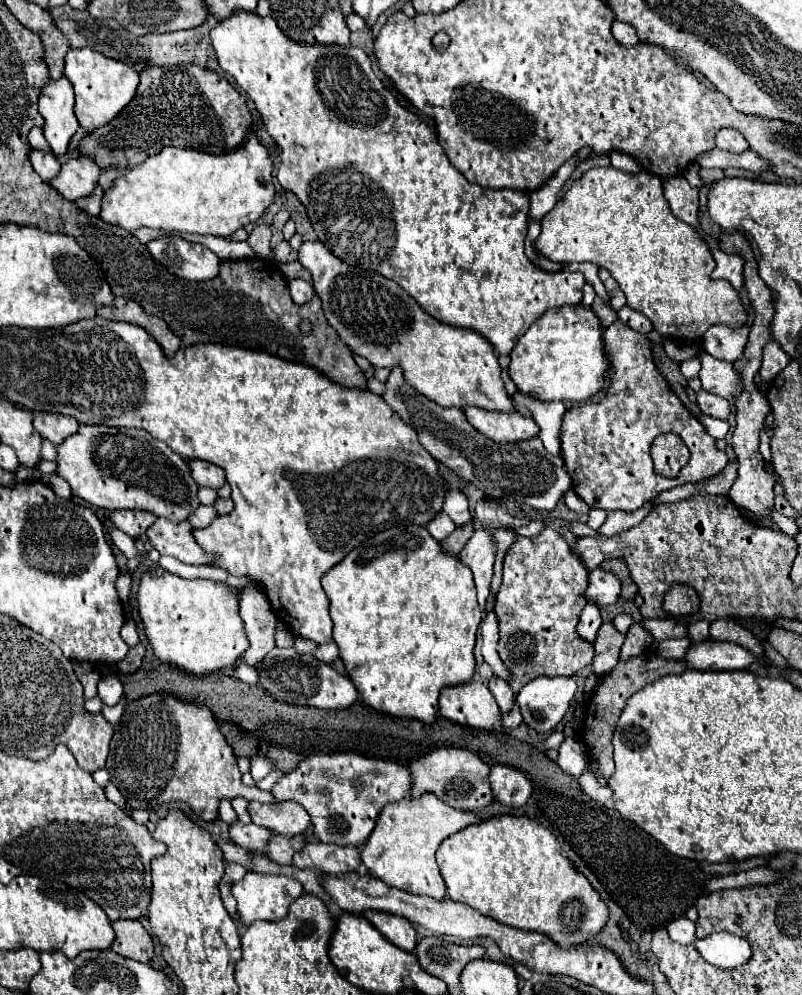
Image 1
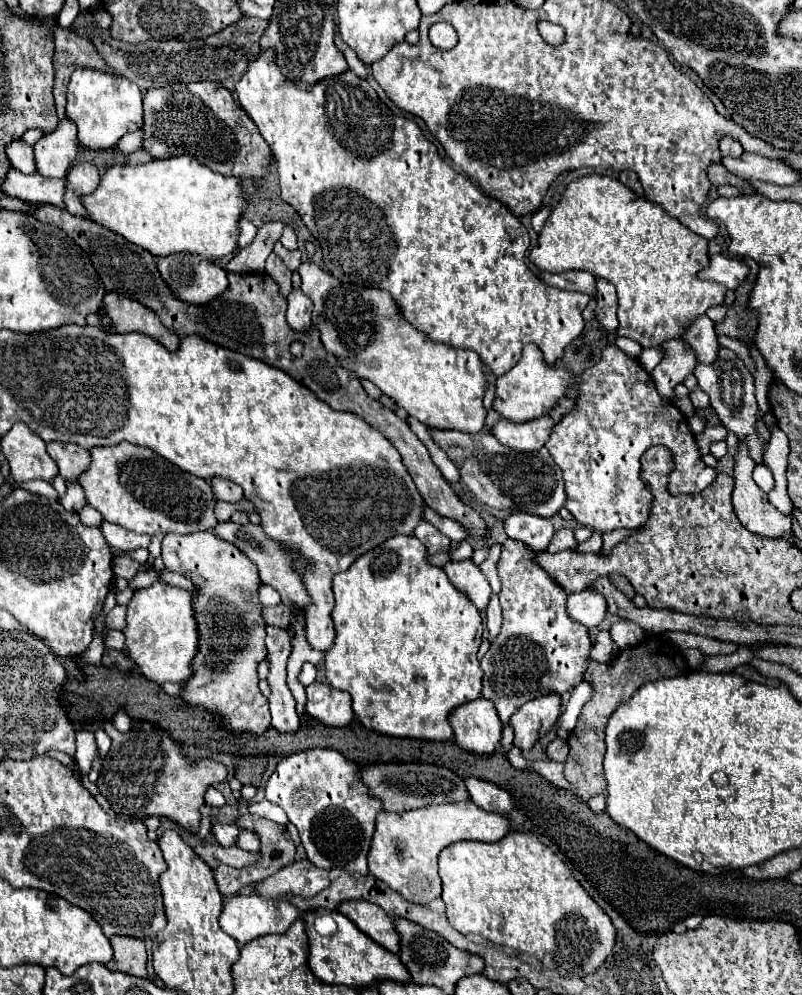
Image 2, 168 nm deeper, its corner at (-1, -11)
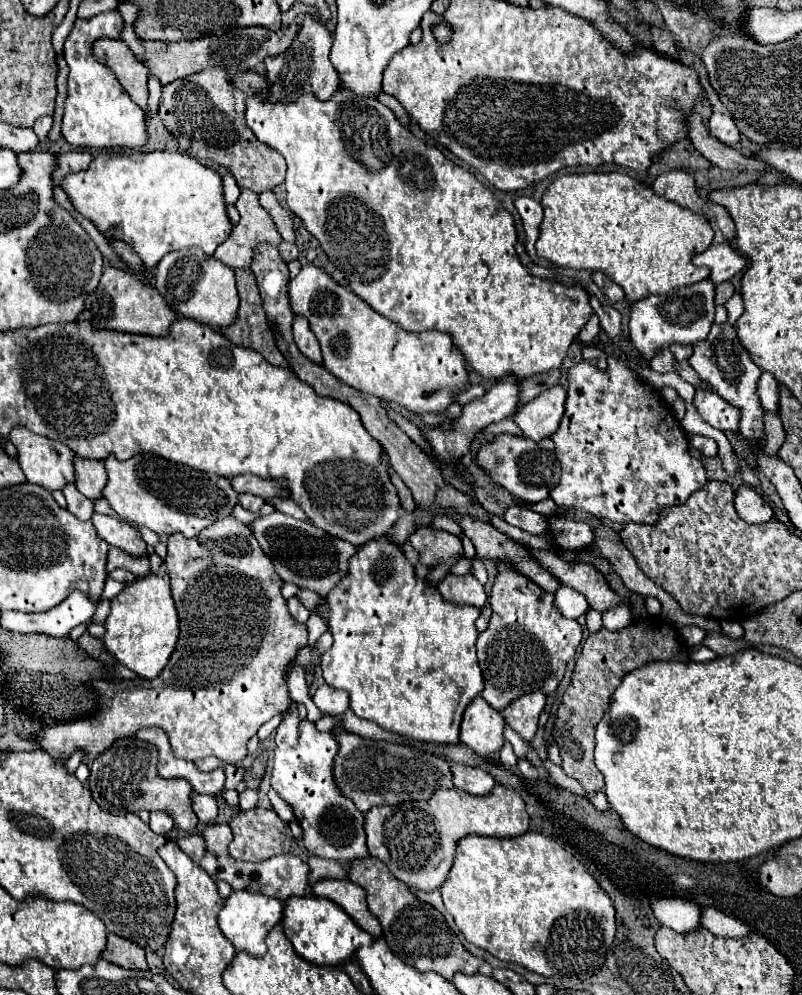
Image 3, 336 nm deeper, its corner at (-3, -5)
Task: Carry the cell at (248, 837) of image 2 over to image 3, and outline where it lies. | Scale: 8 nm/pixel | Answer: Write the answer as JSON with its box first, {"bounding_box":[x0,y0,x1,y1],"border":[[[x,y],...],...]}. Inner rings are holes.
{"bounding_box":[200,824,308,900],"border":[[[212,824],[202,830],[204,842],[206,842],[206,852],[204,858],[200,860],[200,868],[208,872],[212,880],[224,880],[232,886],[232,890],[248,890],[248,892],[258,892],[266,894],[278,900],[288,900],[290,896],[304,896],[308,888],[308,866],[294,854],[280,854],[264,862],[242,862],[242,860],[232,860],[229,855],[229,845],[233,840],[231,828],[228,824]]]}

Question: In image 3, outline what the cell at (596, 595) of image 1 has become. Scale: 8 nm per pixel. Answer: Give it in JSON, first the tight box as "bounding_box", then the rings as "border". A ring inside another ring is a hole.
{"bounding_box":[554,586,588,618],"border":[[[560,586],[556,590],[554,604],[560,610],[560,614],[564,614],[564,618],[580,618],[588,610],[586,598],[580,592],[576,592],[576,590],[568,588],[568,586]]]}

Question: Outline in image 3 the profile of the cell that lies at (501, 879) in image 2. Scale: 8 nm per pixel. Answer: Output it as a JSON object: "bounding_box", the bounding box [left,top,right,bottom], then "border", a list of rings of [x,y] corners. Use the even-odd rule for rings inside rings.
{"bounding_box":[442,832,616,978],"border":[[[526,832],[516,838],[462,838],[448,880],[442,884],[442,898],[468,942],[502,962],[522,964],[526,970],[542,976],[590,978],[604,966],[606,950],[616,936],[614,906],[608,894],[576,856],[540,832]]]}

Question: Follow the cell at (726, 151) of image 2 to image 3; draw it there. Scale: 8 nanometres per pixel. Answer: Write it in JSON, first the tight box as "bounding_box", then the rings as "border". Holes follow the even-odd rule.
{"bounding_box":[708,112,740,146],"border":[[[712,112],[712,116],[708,118],[708,128],[714,138],[718,138],[720,142],[724,142],[728,146],[736,146],[740,142],[740,132],[738,132],[734,120],[730,118],[730,114]]]}

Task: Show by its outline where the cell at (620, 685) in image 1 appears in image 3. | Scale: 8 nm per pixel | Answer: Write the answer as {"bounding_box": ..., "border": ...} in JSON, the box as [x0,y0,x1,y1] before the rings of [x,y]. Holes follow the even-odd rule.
{"bounding_box":[552,616,690,796],"border":[[[662,616],[632,622],[630,626],[618,632],[610,632],[606,628],[602,628],[600,632],[590,632],[582,646],[582,652],[576,660],[570,678],[570,686],[566,688],[562,702],[556,710],[556,722],[552,734],[564,758],[564,772],[574,780],[578,780],[590,796],[596,794],[598,790],[604,790],[604,778],[594,764],[596,724],[608,710],[610,698],[618,688],[618,684],[622,682],[622,678],[632,668],[640,668],[642,664],[654,660],[676,660],[676,662],[690,660],[690,650],[678,640],[676,628]]]}

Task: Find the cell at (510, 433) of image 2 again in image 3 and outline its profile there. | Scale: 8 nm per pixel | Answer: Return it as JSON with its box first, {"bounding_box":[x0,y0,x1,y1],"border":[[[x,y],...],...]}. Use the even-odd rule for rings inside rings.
{"bounding_box":[512,384,566,442],"border":[[[556,384],[522,406],[522,410],[518,410],[512,418],[522,428],[524,436],[540,442],[558,430],[564,414],[564,400],[566,388],[562,388],[562,384]]]}

